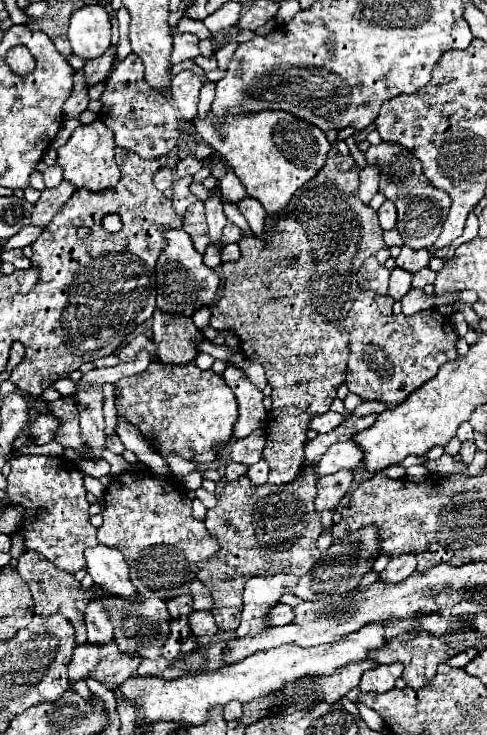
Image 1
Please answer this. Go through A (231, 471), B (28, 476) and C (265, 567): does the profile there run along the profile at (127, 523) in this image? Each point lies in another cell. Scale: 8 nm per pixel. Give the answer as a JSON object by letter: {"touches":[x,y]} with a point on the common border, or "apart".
{"A":"apart","B":{"touches":[96,537]},"C":{"touches":[214,553]}}

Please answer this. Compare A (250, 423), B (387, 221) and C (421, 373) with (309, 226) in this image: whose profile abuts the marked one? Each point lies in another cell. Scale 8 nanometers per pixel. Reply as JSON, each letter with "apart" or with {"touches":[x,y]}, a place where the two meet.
{"A":{"touches":[264,419]},"B":{"touches":[379,222]},"C":{"touches":[347,364]}}

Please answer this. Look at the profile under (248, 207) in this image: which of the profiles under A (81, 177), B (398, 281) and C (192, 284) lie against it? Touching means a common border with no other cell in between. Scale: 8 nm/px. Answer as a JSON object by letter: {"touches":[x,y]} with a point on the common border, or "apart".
{"A":"apart","B":"apart","C":"apart"}

